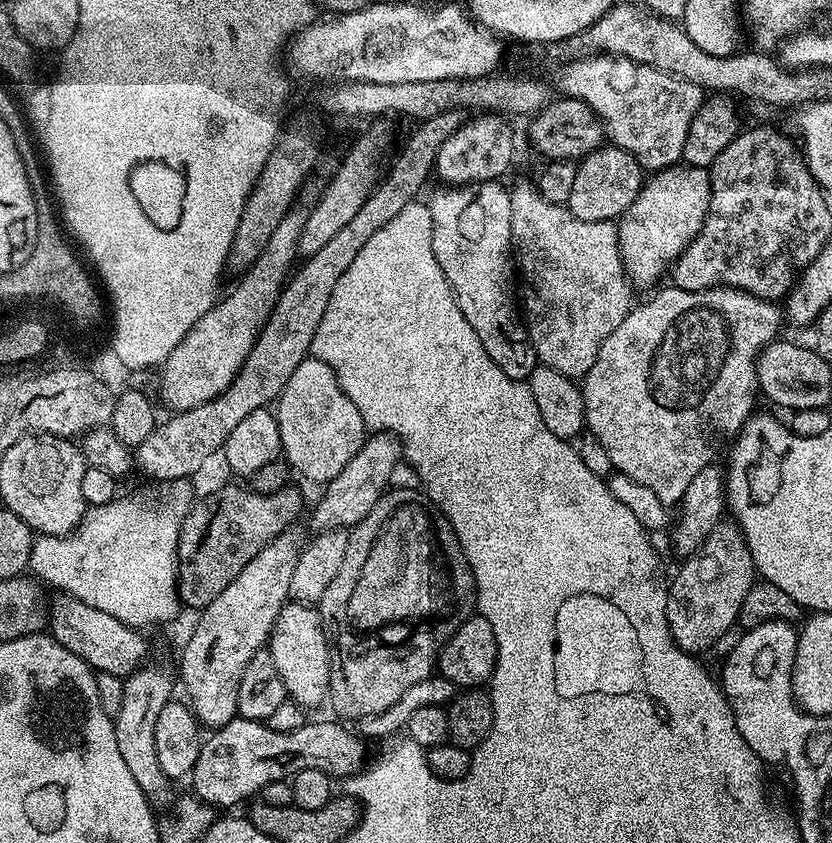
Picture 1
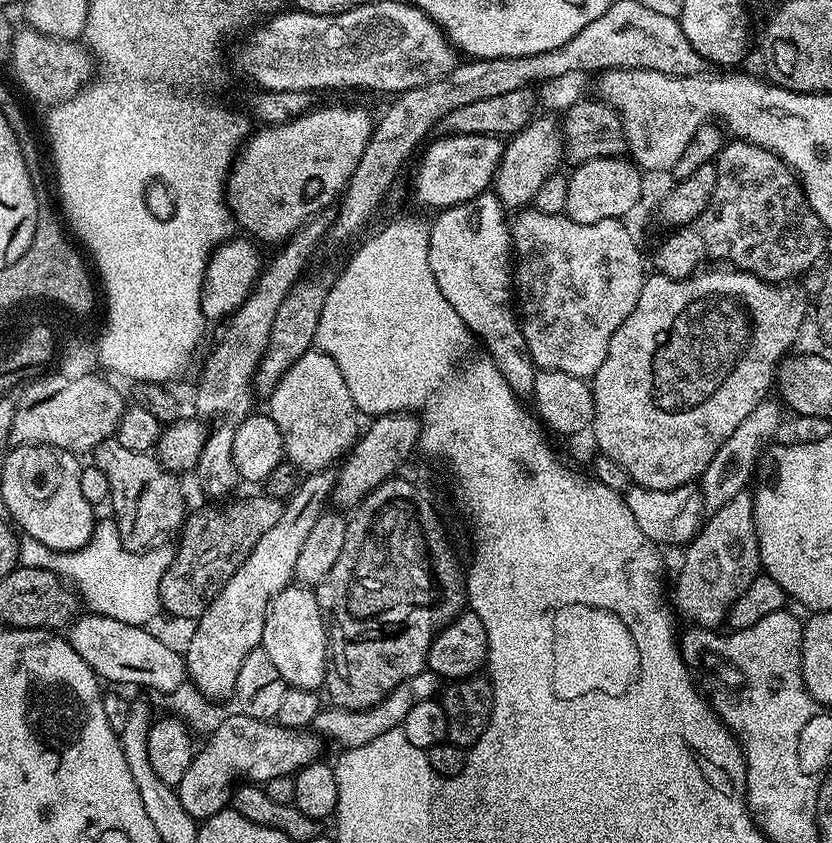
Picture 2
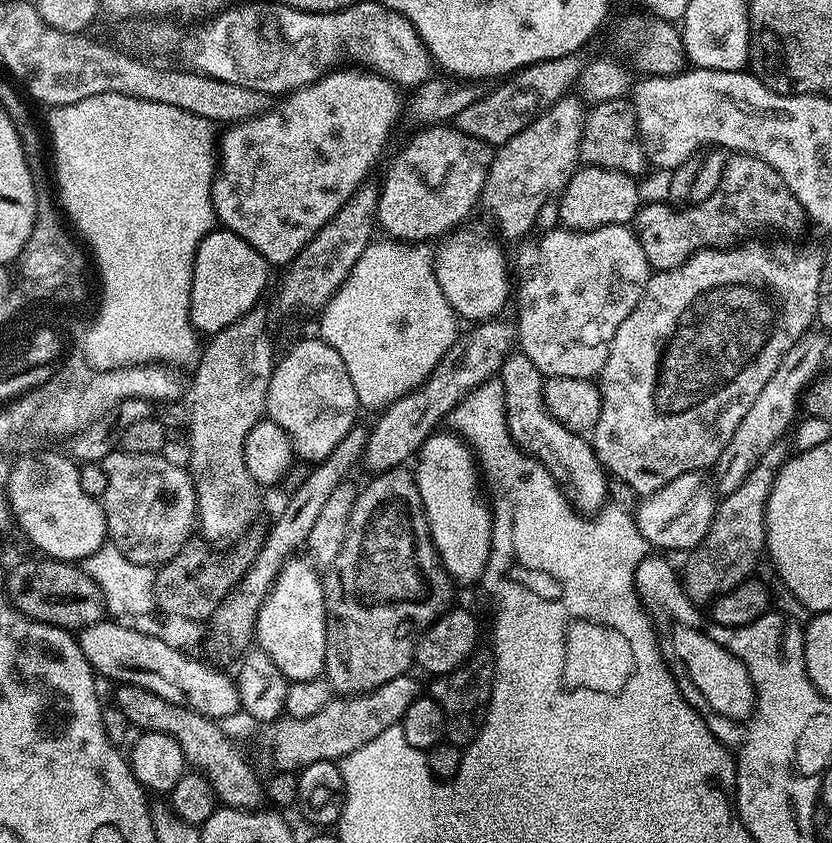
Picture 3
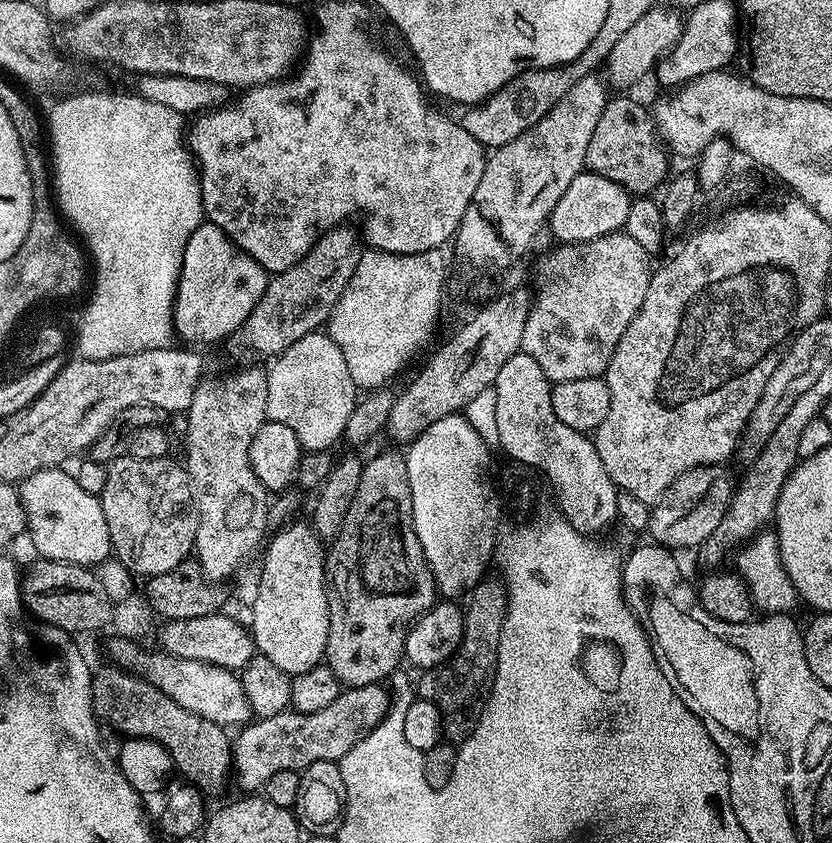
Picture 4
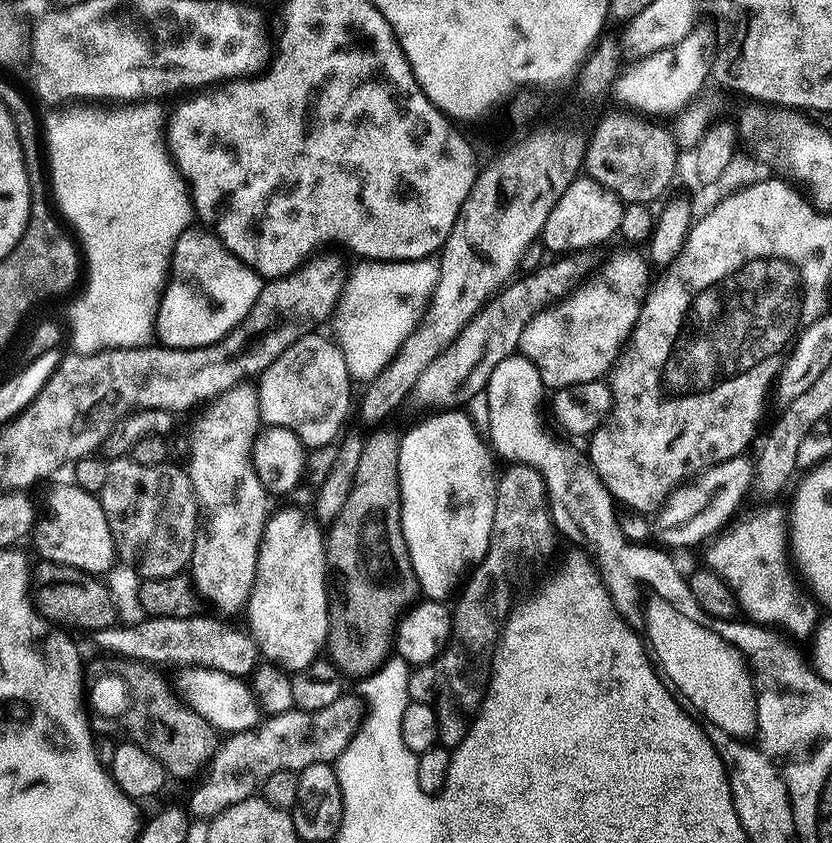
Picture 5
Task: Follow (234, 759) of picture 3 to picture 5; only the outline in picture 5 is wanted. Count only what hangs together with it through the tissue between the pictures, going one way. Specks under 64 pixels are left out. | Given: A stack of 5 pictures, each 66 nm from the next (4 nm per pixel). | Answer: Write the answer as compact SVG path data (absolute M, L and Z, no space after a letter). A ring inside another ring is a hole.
M138 660L116 662L90 684L90 708L104 720L117 724L133 744L162 762L169 777L188 780L212 759L218 747L218 733L193 708L184 703L179 691L168 685L159 667Z

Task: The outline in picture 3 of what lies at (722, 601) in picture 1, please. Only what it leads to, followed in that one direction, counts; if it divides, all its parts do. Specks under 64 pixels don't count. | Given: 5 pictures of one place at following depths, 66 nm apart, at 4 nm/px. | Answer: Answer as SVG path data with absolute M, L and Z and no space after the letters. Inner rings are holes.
M780 442L770 446L770 450L762 454L758 466L754 466L754 470L746 474L742 486L738 486L734 494L723 497L717 503L706 538L702 538L700 545L687 553L688 561L684 564L684 572L682 568L682 583L684 592L697 605L707 605L717 596L749 579L755 573L752 571L760 556L762 560L765 555L768 535L764 525L764 511L768 505L770 490L774 486L774 478L790 455L789 449L784 449L783 446Z

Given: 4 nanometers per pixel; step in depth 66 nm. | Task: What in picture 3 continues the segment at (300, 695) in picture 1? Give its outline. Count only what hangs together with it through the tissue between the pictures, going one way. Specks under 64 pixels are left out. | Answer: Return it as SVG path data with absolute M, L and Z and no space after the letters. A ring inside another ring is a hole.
M308 558L287 560L256 615L255 643L274 658L274 666L291 682L325 675L327 637L328 615L321 573Z

